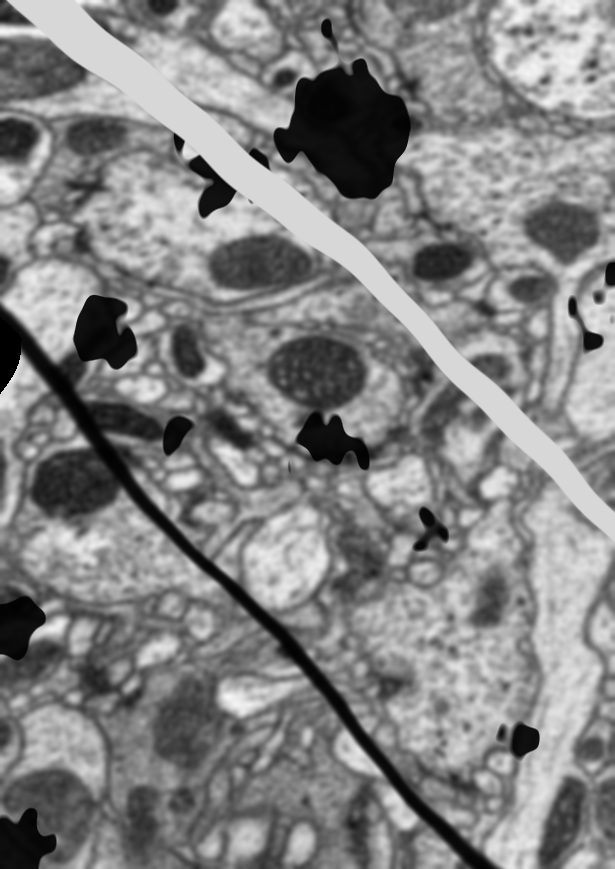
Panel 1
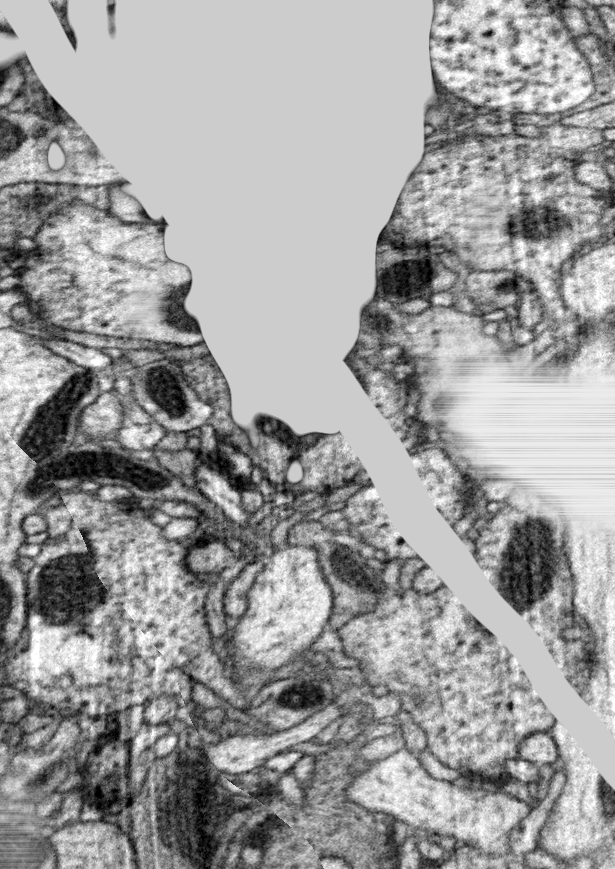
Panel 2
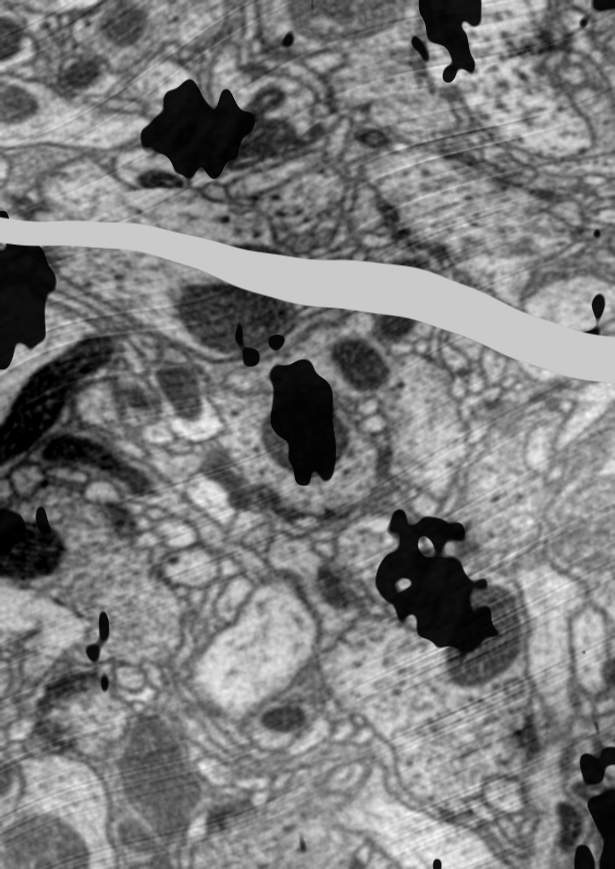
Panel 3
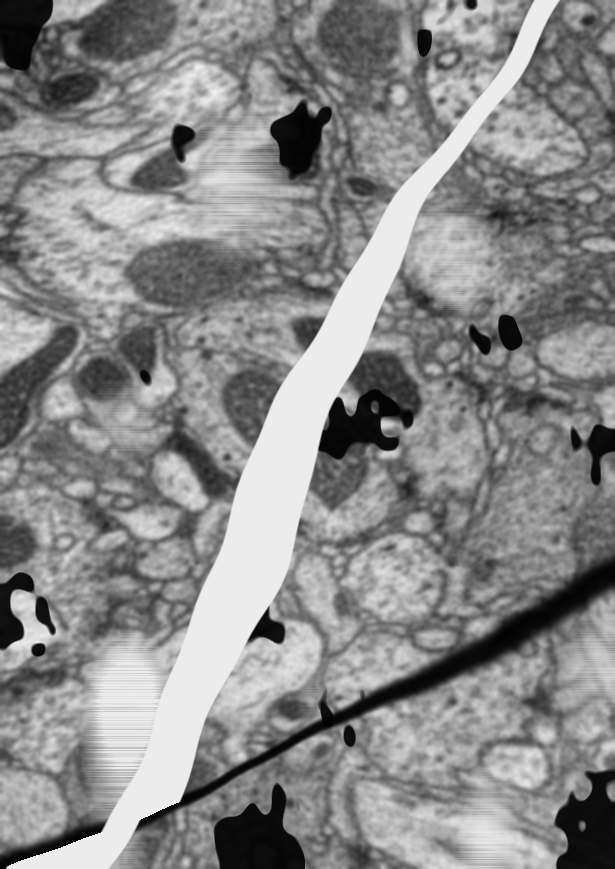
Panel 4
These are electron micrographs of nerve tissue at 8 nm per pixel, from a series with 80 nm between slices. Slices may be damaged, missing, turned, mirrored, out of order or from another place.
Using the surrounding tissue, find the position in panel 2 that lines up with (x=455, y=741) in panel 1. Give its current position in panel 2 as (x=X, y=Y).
(x=487, y=740)

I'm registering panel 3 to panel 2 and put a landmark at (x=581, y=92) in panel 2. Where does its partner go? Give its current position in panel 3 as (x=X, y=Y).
(x=575, y=143)

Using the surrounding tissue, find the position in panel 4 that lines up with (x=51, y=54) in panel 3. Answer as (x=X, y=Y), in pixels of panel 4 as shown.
(x=39, y=65)

